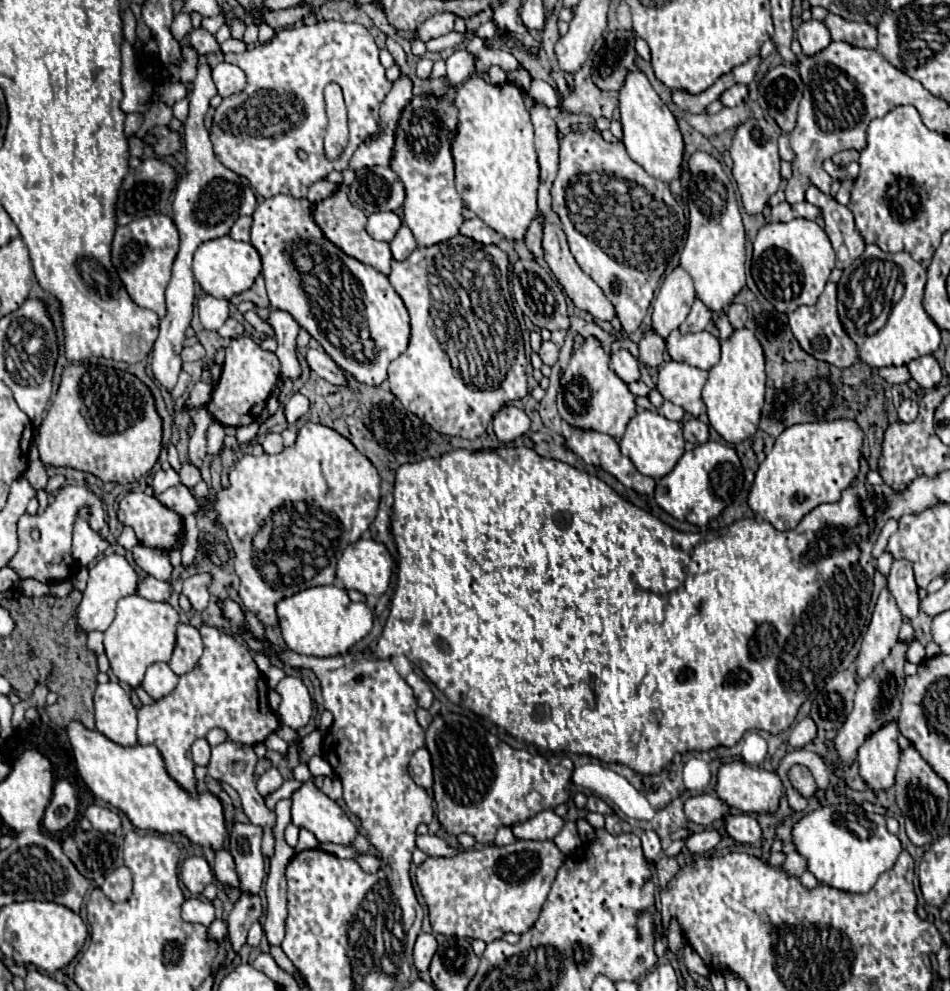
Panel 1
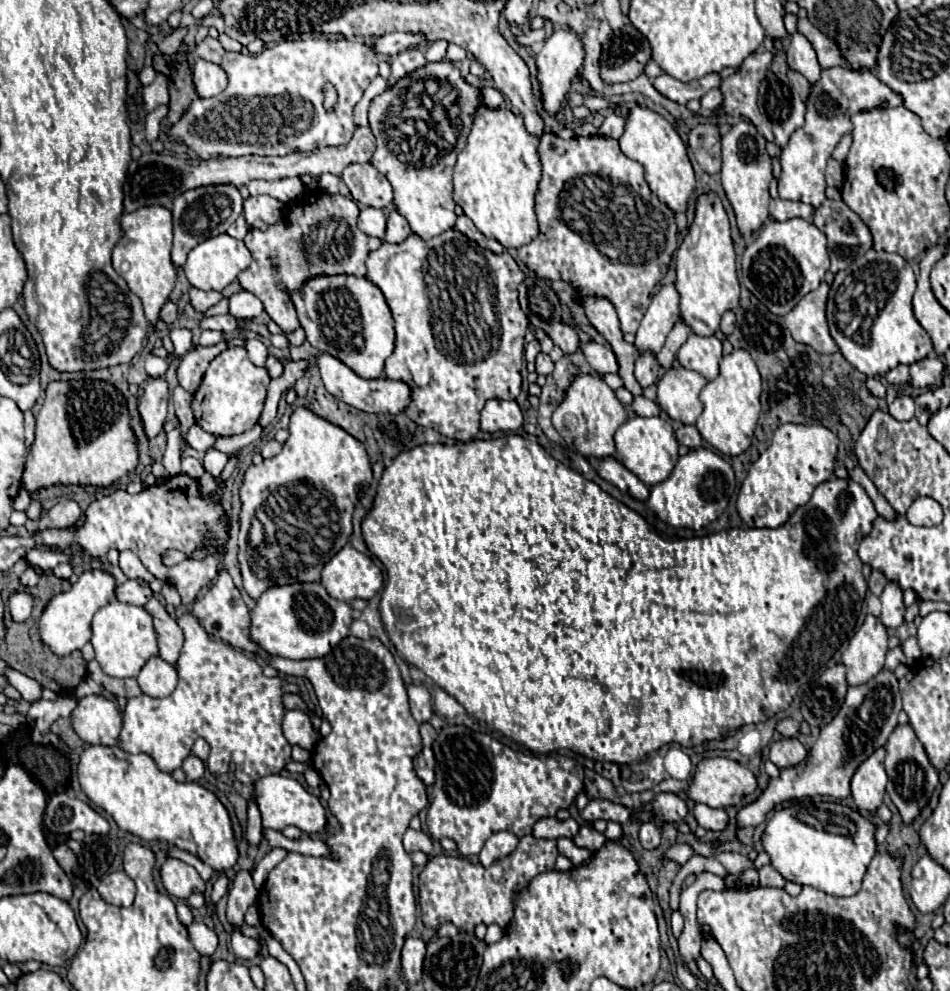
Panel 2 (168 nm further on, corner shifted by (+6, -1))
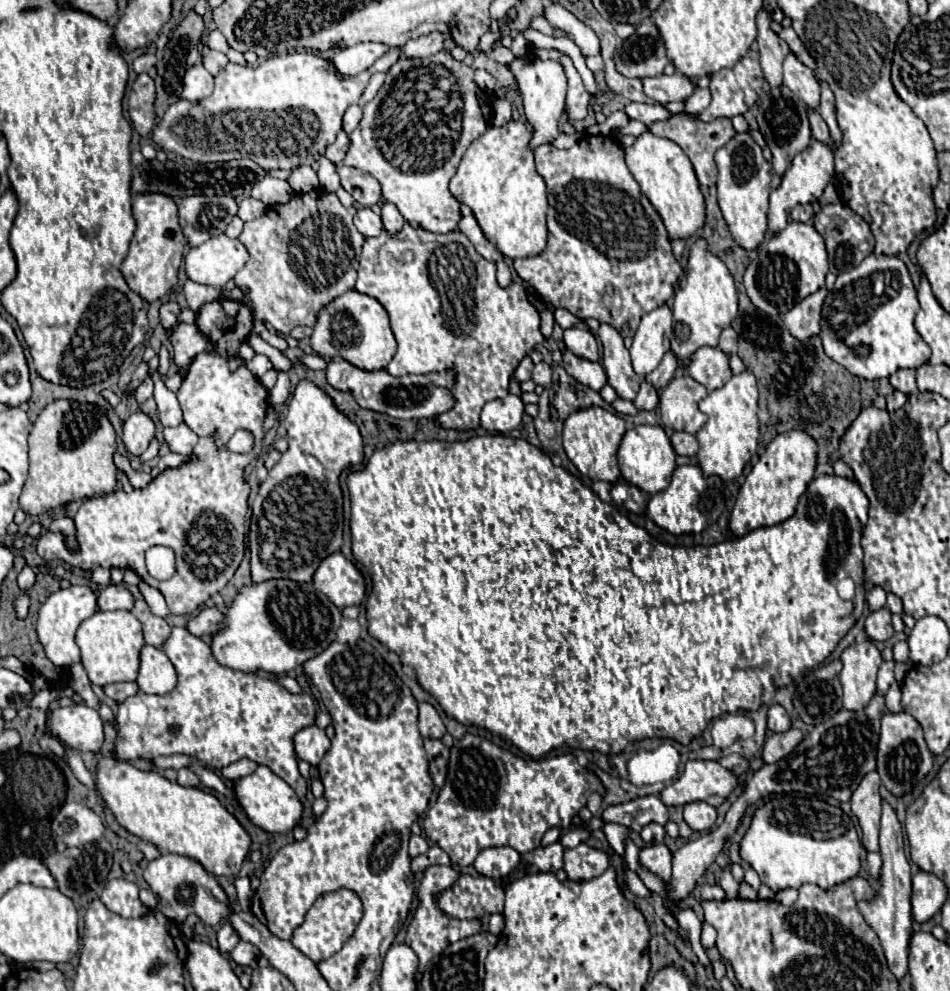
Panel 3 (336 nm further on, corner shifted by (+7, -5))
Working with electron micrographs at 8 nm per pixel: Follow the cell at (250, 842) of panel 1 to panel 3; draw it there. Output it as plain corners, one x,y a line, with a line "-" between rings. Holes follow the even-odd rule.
225,921
217,931
217,941
219,941
219,951
221,953
231,953
235,949
235,945
239,943
239,937
237,937
235,929

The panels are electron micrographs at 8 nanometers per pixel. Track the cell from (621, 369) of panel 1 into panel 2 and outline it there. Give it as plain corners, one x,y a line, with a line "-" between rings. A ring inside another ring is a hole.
594,341
590,343
584,343
584,355
590,363
590,367
600,373
600,375
606,375
606,373
618,373
618,363
616,363
616,355
610,347
604,347
604,345
598,345

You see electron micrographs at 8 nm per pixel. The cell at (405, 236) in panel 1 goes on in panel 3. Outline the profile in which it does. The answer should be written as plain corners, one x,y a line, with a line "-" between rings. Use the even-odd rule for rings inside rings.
387,201
381,207
381,219
383,219
383,227
389,233
397,233
403,227
403,223
405,223
403,215
399,213
399,209
393,203
387,203

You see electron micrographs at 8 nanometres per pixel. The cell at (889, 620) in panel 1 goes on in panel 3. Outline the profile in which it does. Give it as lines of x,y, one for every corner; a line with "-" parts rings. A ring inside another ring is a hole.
865,639
843,651
841,661
843,669
839,679
843,685
843,709
861,711
875,695
875,677
883,663
881,653
873,641

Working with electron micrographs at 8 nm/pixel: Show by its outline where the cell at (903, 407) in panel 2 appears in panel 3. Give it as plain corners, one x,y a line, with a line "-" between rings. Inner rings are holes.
893,391
885,399
887,399
887,411
895,411
895,409
903,407
903,403
907,401
907,395
903,395
901,391

